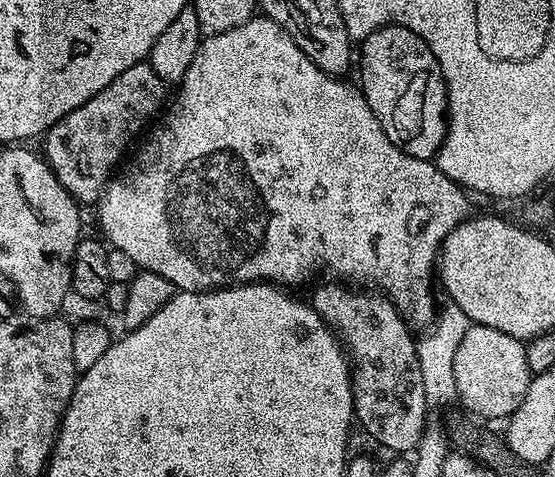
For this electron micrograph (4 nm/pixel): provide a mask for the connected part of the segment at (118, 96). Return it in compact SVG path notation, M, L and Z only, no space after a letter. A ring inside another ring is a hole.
M148 63L127 67L127 71L123 71L123 75L115 75L115 79L111 79L103 91L91 95L87 103L75 107L75 111L68 113L43 134L44 159L74 201L82 206L92 201L93 204L100 202L106 185L122 164L121 156L128 151L129 144L133 140L136 142L146 132L145 124L157 112L162 112L165 92L165 82L155 75Z

